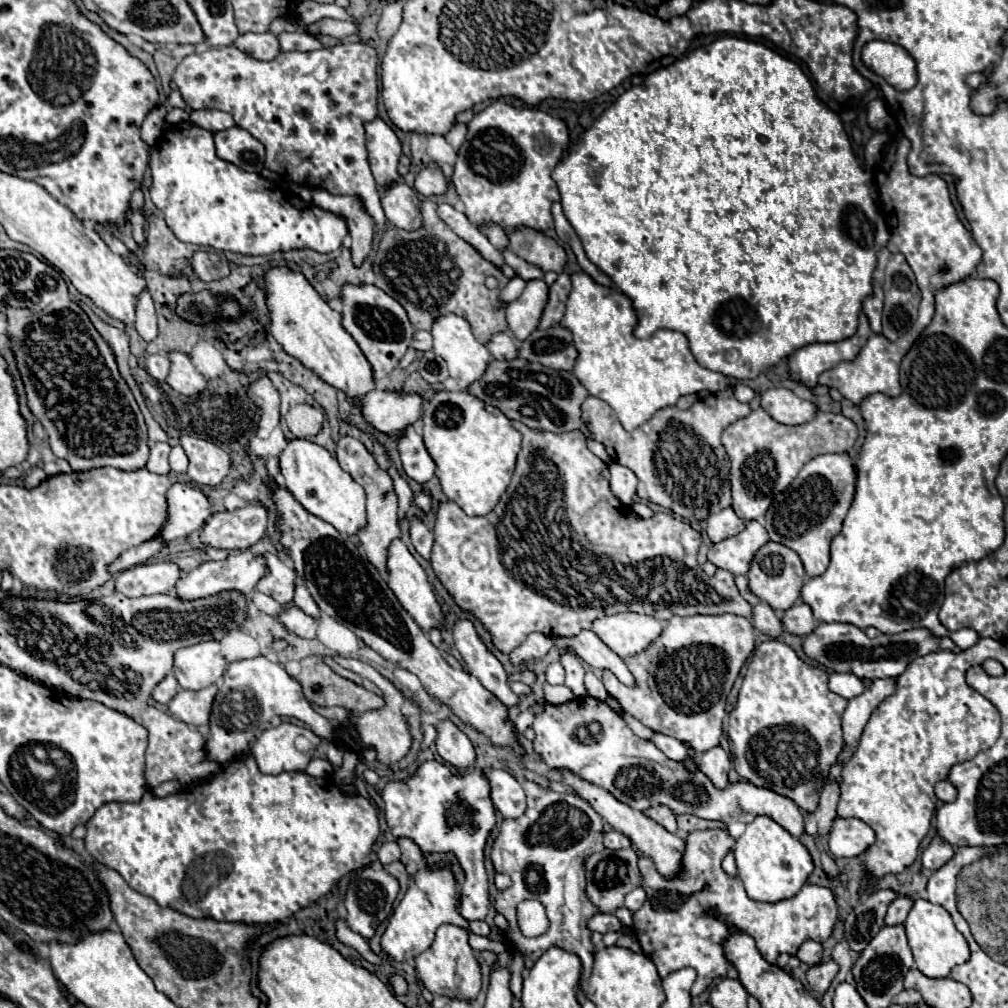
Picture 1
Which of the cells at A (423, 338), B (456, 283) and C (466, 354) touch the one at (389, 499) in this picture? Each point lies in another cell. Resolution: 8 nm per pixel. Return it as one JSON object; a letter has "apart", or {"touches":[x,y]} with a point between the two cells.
{"A":"apart","B":"apart","C":"apart"}

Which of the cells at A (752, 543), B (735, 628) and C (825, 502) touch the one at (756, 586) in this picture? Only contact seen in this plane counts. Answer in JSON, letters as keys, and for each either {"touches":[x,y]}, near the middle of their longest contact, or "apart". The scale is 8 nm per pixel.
{"A":{"touches":[754,555]},"B":"apart","C":{"touches":[795,552]}}

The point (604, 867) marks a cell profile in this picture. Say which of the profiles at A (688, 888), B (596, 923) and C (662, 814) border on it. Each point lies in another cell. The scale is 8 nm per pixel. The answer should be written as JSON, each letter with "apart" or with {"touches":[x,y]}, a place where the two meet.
{"A":{"touches":[640,871]},"B":{"touches":[606,913]},"C":"apart"}

